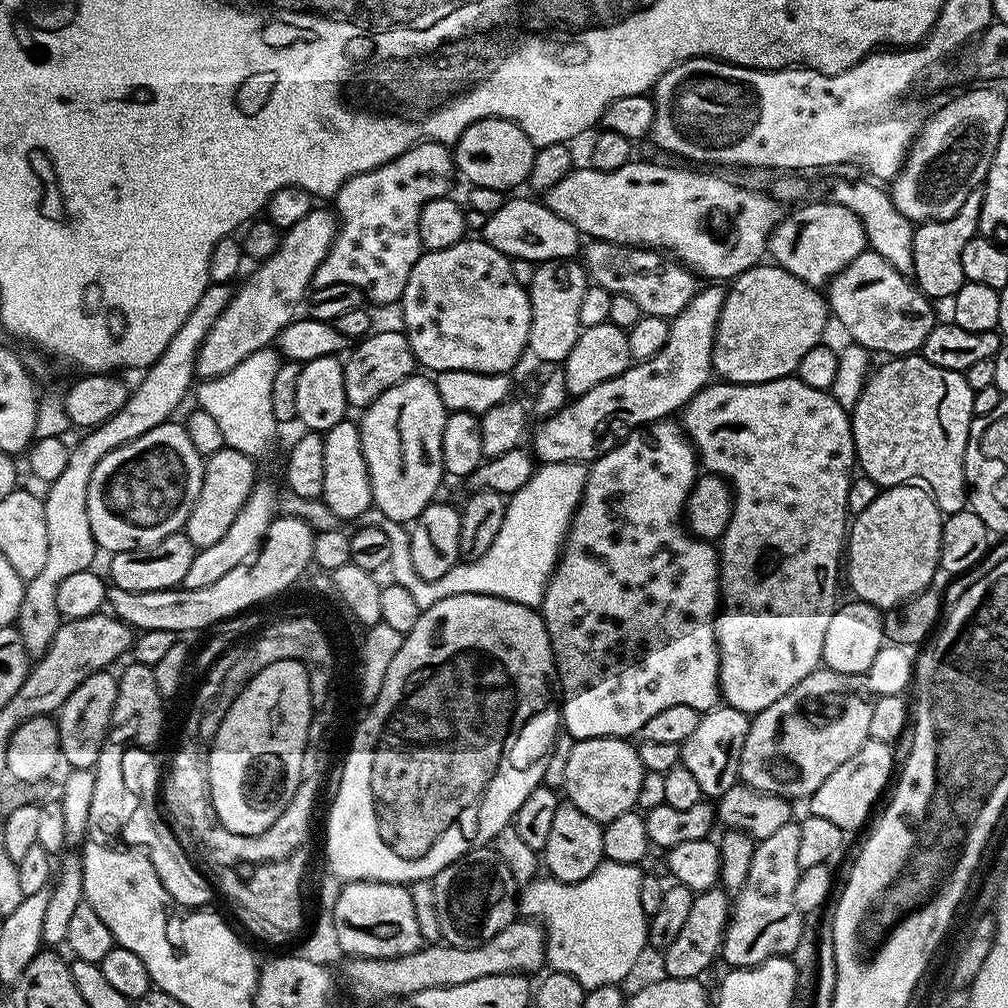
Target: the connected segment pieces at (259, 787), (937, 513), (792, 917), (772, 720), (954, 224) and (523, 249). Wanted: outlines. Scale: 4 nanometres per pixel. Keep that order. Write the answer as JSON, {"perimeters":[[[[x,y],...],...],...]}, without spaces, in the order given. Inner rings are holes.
{"perimeters":[[[[278,660],[261,670],[238,694],[206,757],[207,795],[220,825],[234,834],[256,836],[269,830],[296,795],[303,775],[303,752],[314,711],[307,670],[297,660]]],[[[909,482],[883,489],[866,510],[854,516],[846,537],[846,584],[848,580],[856,595],[853,597],[861,604],[873,604],[876,608],[887,610],[925,591],[931,585],[928,583],[938,576],[943,525],[944,516],[927,488]]],[[[793,822],[786,826],[781,826],[779,830],[774,834],[770,834],[770,838],[759,841],[756,849],[754,850],[754,858],[750,858],[750,874],[746,874],[746,882],[742,886],[742,890],[735,893],[734,903],[730,908],[730,919],[728,921],[728,928],[724,932],[724,946],[722,949],[722,960],[723,963],[728,963],[729,969],[733,968],[753,968],[758,966],[762,962],[766,962],[770,958],[775,956],[788,956],[792,954],[792,951],[800,944],[800,939],[804,936],[804,920],[805,917],[795,908],[794,902],[794,888],[798,885],[799,876],[802,869],[798,866],[798,830],[800,829],[799,823]]],[[[819,667],[810,673],[794,690],[782,694],[774,706],[766,706],[766,710],[755,713],[751,717],[746,742],[742,744],[740,759],[740,780],[749,784],[754,790],[765,792],[771,796],[781,796],[783,800],[797,802],[810,798],[842,766],[849,758],[854,758],[858,750],[868,739],[870,730],[870,710],[873,693],[868,691],[864,676],[854,674],[838,674],[826,667]]],[[[983,187],[970,190],[970,198],[962,202],[962,210],[958,210],[958,214],[945,220],[926,220],[915,225],[911,275],[916,287],[933,301],[947,301],[966,283],[962,274],[962,250],[966,242],[978,234],[983,197]]],[[[505,199],[503,206],[498,209],[494,215],[488,217],[486,226],[482,229],[482,239],[487,244],[494,246],[502,255],[512,260],[531,260],[533,262],[543,262],[545,260],[570,260],[581,251],[582,237],[573,224],[566,222],[554,210],[550,210],[547,203],[536,200],[512,200]]]]}

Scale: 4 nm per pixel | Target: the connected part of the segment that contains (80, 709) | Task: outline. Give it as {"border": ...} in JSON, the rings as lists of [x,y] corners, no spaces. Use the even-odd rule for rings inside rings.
{"border":[[[105,670],[90,674],[86,682],[82,682],[66,698],[58,713],[56,725],[60,735],[60,755],[69,769],[95,768],[98,754],[102,750],[105,740],[108,739],[108,730],[112,727],[114,702],[118,698],[117,677],[111,676],[111,671]]]}

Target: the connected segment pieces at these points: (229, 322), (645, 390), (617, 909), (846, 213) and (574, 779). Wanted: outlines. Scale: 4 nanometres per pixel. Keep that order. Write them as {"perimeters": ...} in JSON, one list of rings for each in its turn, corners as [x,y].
{"perimeters":[[[[313,206],[310,214],[306,214],[306,218],[301,218],[298,222],[294,222],[294,226],[286,229],[274,254],[270,254],[270,258],[261,260],[255,265],[256,273],[240,289],[238,287],[235,289],[226,310],[218,314],[218,322],[210,326],[210,334],[206,334],[206,342],[202,342],[196,359],[196,374],[200,380],[214,379],[234,370],[234,366],[250,358],[250,354],[269,347],[279,337],[280,331],[291,325],[297,315],[296,307],[299,304],[301,307],[302,301],[309,295],[318,266],[322,266],[326,254],[330,254],[337,231],[338,217],[335,211],[331,207],[320,208],[320,206]]],[[[716,282],[709,283],[704,287],[693,294],[688,305],[679,314],[671,317],[670,334],[666,338],[666,346],[662,346],[662,350],[658,350],[658,354],[654,354],[652,360],[633,363],[622,374],[618,374],[606,382],[598,382],[598,386],[594,386],[594,390],[586,390],[586,394],[569,399],[562,410],[558,410],[552,416],[543,417],[537,423],[540,424],[537,428],[535,425],[530,436],[530,448],[537,461],[553,464],[567,460],[581,462],[597,460],[602,454],[614,450],[614,446],[618,446],[620,441],[625,440],[635,429],[643,428],[645,424],[653,424],[655,420],[667,420],[675,417],[692,401],[694,394],[698,394],[703,388],[708,387],[714,376],[712,347],[726,292]]],[[[603,859],[600,865],[591,872],[586,878],[582,878],[582,882],[562,882],[561,880],[553,880],[551,878],[537,878],[531,880],[528,884],[523,885],[522,891],[518,896],[518,908],[525,917],[531,918],[539,922],[544,930],[544,954],[546,964],[553,972],[561,972],[562,974],[570,974],[579,982],[586,990],[593,988],[601,988],[607,984],[619,985],[620,980],[624,980],[632,972],[632,967],[640,960],[644,948],[648,944],[648,921],[649,917],[645,916],[642,910],[642,898],[640,891],[642,890],[642,878],[645,873],[642,871],[640,864],[623,864],[622,862],[614,862],[613,860]]],[[[831,202],[808,203],[793,207],[789,216],[787,213],[778,221],[768,240],[768,252],[777,265],[810,287],[820,290],[846,266],[850,266],[850,262],[858,258],[858,254],[866,251],[868,239],[854,210]]],[[[607,736],[606,738],[577,740],[570,750],[570,759],[566,761],[566,778],[562,792],[567,803],[578,806],[578,810],[582,810],[582,814],[600,821],[601,825],[605,825],[614,818],[618,818],[618,814],[626,814],[636,808],[638,786],[642,786],[644,773],[637,745],[635,743],[632,745],[632,742],[627,739]]]]}

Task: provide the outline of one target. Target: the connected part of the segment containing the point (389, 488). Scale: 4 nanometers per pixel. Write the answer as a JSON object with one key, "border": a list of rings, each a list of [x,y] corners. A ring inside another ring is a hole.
{"border":[[[427,375],[407,376],[398,386],[390,386],[386,394],[379,396],[370,407],[363,409],[359,417],[360,441],[362,454],[366,458],[368,477],[372,483],[372,503],[386,518],[407,525],[416,520],[426,506],[437,499],[436,491],[440,488],[440,479],[445,479],[442,462],[442,426],[446,409],[442,398],[438,398],[435,383]]]}

